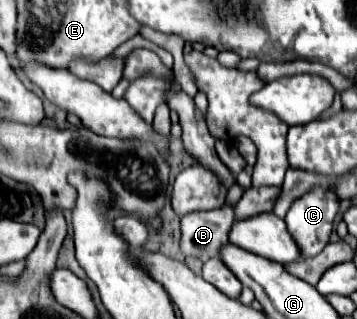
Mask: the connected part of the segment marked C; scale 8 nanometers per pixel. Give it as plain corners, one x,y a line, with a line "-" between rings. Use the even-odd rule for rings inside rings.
312,187
312,191
292,203
284,221
294,241
300,245
302,257
314,257
328,245
338,209
338,195
334,189
324,187

